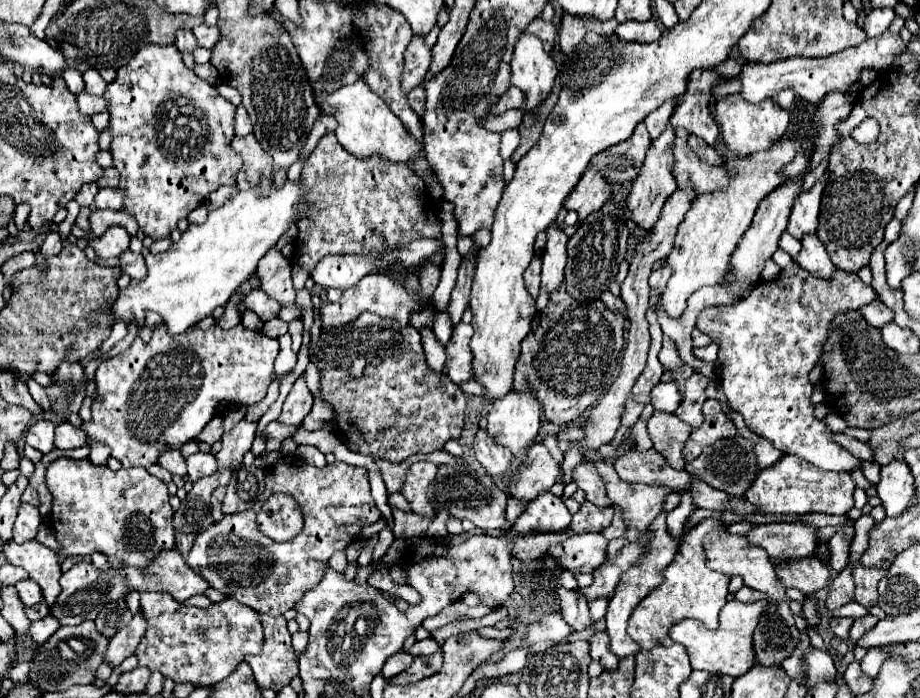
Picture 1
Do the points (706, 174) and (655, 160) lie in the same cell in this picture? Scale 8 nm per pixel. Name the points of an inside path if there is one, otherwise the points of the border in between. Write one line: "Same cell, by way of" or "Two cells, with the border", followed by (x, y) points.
Two cells, with the border (676, 128), (676, 140), (674, 141), (673, 146), (673, 156), (675, 157), (675, 165), (673, 166), (673, 176), (675, 177), (677, 188)

